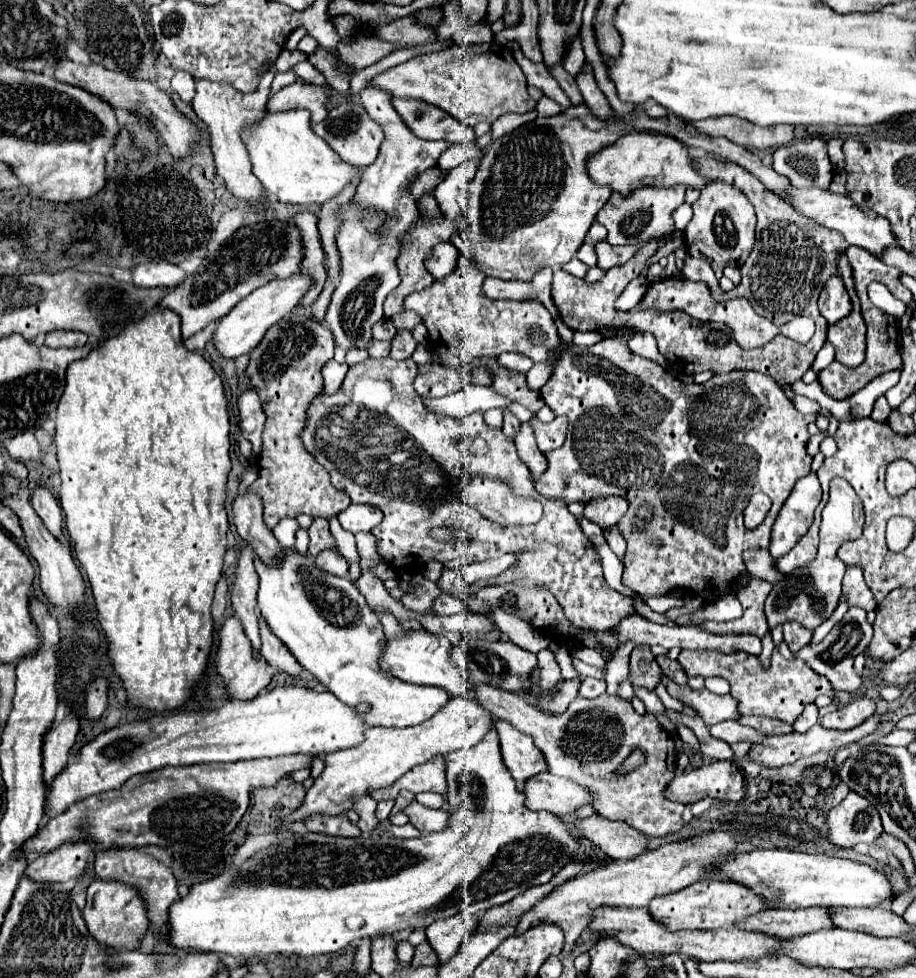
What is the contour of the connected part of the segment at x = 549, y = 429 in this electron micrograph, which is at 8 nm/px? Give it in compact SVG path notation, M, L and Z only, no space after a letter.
M557 416L554 421L543 425L541 421L535 421L535 417L533 417L531 419L531 427L535 431L537 447L541 449L541 453L547 453L547 451L553 451L553 449L563 445L565 433L567 433L568 420L565 416Z

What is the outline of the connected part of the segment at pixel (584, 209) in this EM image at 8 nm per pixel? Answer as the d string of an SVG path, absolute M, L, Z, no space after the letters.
M573 105L567 113L541 119L515 129L513 133L493 141L481 159L475 179L467 185L467 211L465 227L459 229L451 243L461 255L471 259L483 273L499 279L529 281L539 269L565 265L583 245L583 239L593 225L599 209L607 203L611 189L591 183L585 171L585 161L595 149L603 149L623 133L629 133L627 125L615 125L613 121L599 121L591 115L587 105Z

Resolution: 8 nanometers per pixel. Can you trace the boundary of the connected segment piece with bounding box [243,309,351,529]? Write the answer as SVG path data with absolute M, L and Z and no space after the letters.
M295 309L269 327L261 343L249 355L243 385L257 391L267 417L259 479L251 485L251 491L259 493L263 499L263 519L269 529L273 529L281 519L293 519L299 513L331 519L351 505L349 495L331 485L327 471L319 467L319 463L303 449L303 443L299 443L307 405L323 389L321 367L333 359L333 349L335 341L331 331L309 313Z

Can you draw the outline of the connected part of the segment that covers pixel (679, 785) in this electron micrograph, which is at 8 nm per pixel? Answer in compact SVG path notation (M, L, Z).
M715 761L701 769L687 769L685 773L675 775L667 787L667 797L683 805L705 797L721 803L741 801L745 797L745 783L741 771L731 761Z

